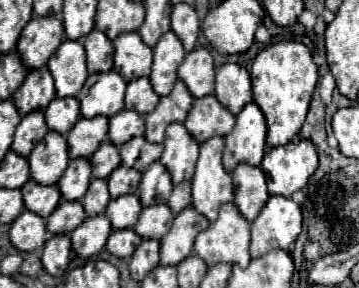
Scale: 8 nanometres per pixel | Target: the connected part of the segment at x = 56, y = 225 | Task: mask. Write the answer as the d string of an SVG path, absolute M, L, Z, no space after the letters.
M61 200L47 218L47 230L53 234L71 234L85 220L85 210L79 200Z

